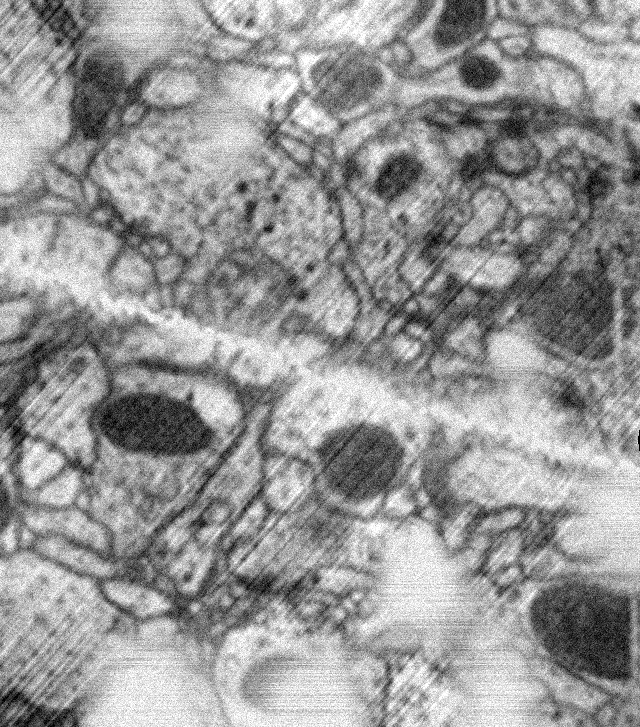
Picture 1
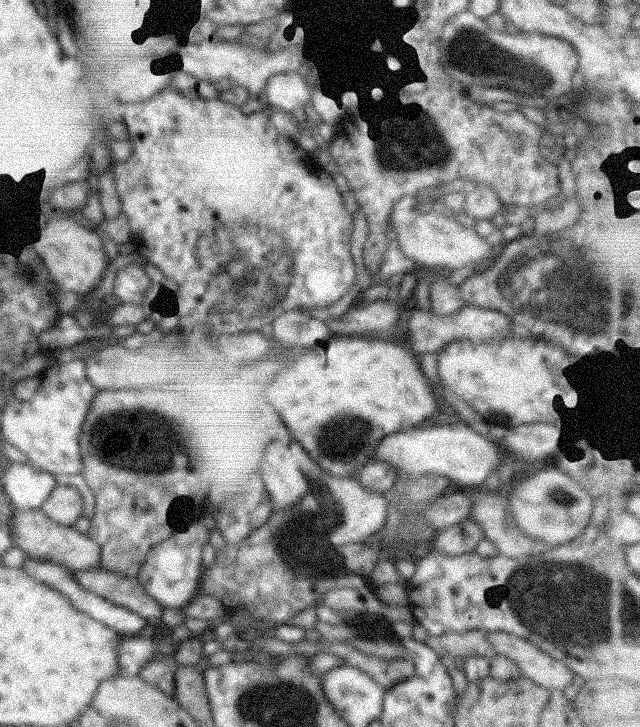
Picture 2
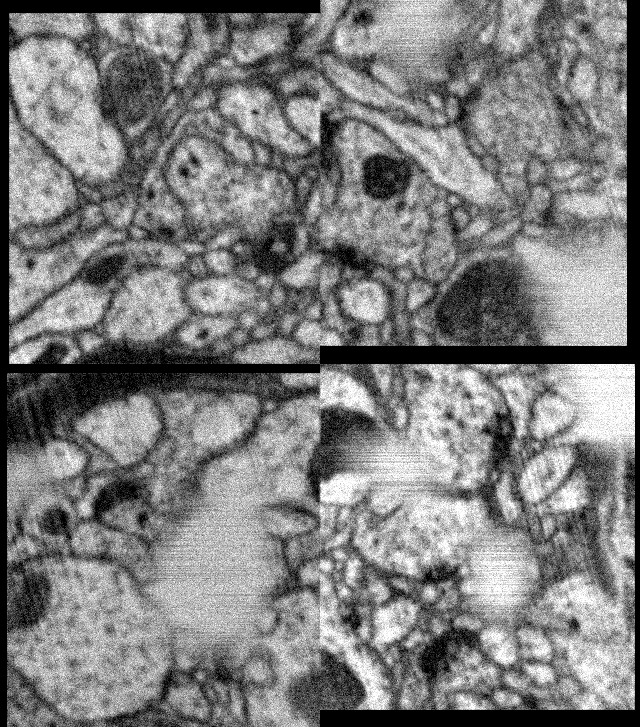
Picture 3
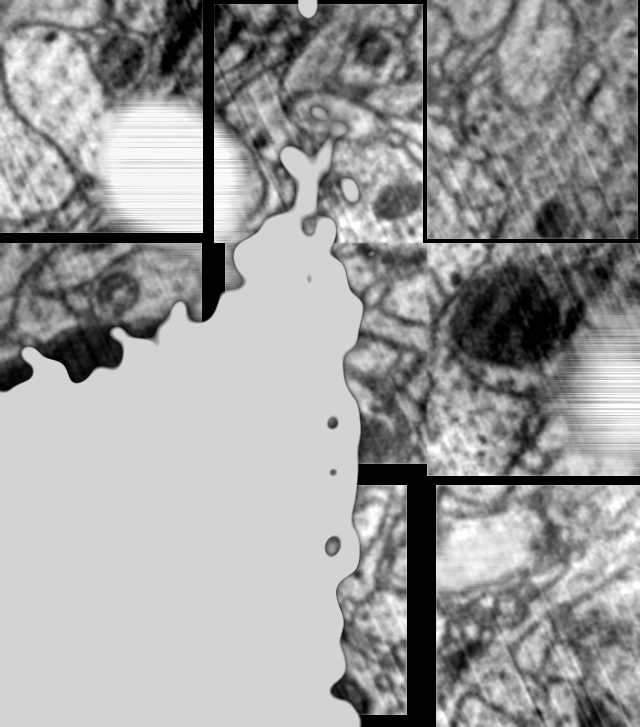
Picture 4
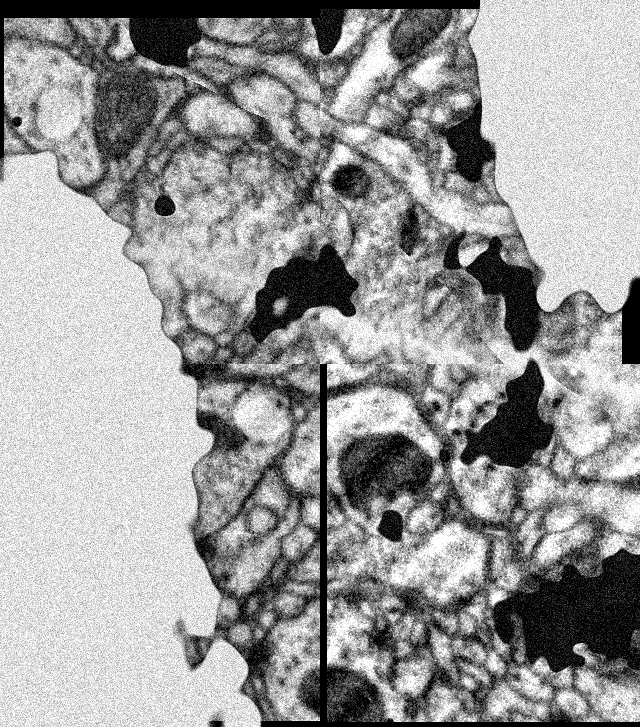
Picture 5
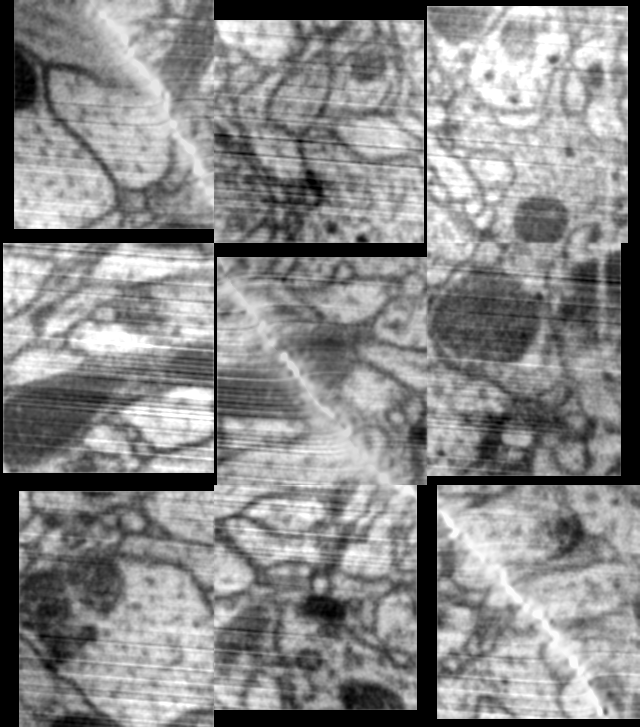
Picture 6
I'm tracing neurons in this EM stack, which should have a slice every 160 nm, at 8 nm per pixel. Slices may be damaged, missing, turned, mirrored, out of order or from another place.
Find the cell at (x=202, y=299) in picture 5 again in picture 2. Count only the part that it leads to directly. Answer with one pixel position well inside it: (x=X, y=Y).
(x=131, y=284)

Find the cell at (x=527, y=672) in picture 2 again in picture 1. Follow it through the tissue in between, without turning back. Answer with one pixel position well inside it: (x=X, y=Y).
(x=566, y=688)

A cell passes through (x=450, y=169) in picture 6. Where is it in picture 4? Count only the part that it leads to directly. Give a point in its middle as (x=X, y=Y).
(x=439, y=135)

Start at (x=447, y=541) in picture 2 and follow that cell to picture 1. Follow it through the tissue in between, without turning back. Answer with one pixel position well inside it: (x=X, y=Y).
(x=508, y=546)

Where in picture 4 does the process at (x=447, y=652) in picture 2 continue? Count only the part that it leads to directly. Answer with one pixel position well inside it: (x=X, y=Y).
(x=565, y=662)

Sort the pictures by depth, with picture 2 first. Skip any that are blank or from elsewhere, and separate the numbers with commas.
2, 1, 5, 3, 4, 6

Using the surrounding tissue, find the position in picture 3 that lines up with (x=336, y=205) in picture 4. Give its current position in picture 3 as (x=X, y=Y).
(x=327, y=183)

